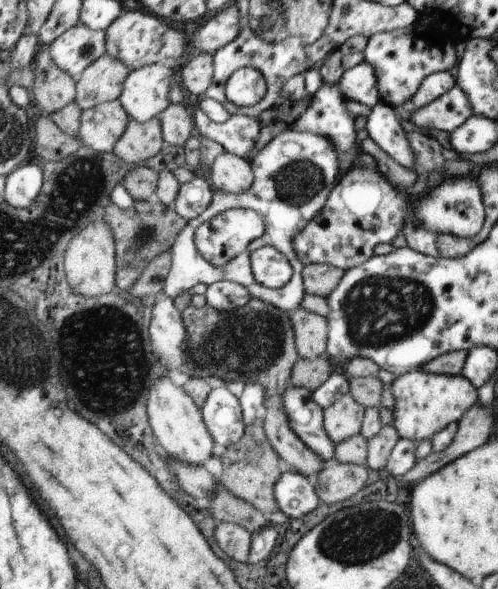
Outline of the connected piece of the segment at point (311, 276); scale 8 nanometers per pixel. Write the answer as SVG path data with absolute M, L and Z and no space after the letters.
M326 263L303 266L303 291L306 295L327 297L342 279L344 270Z

